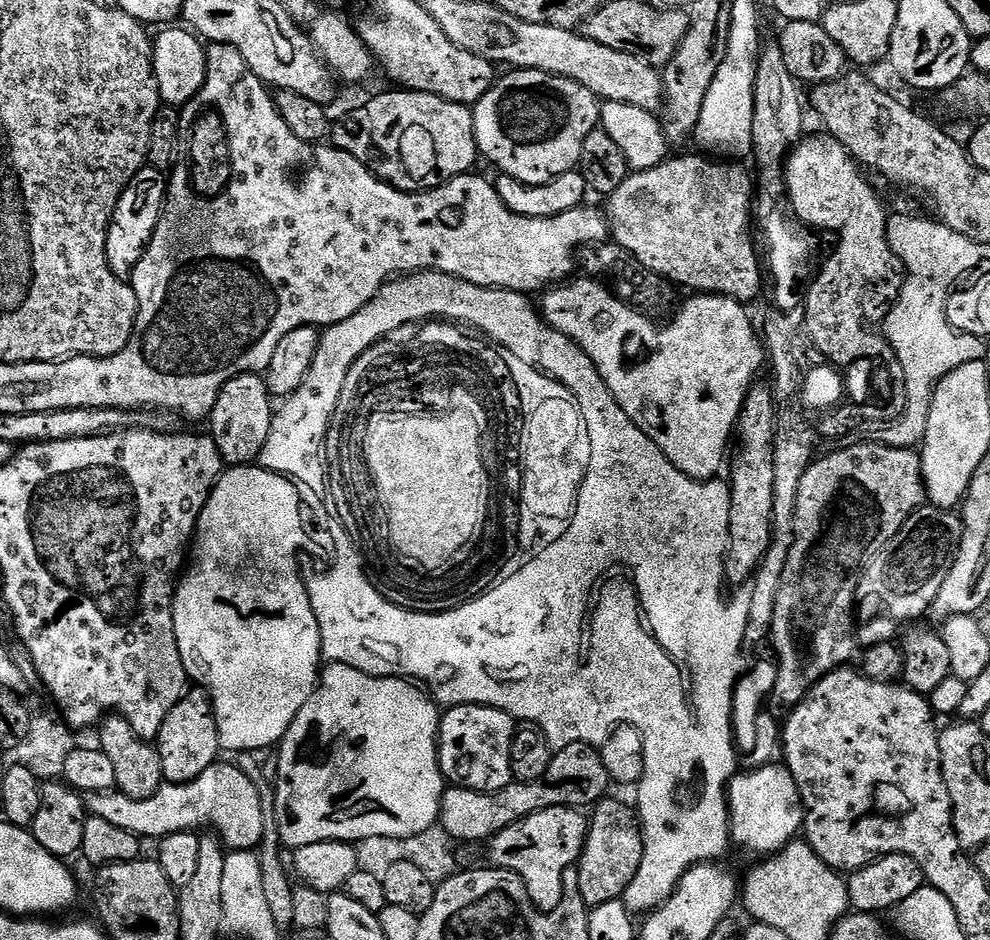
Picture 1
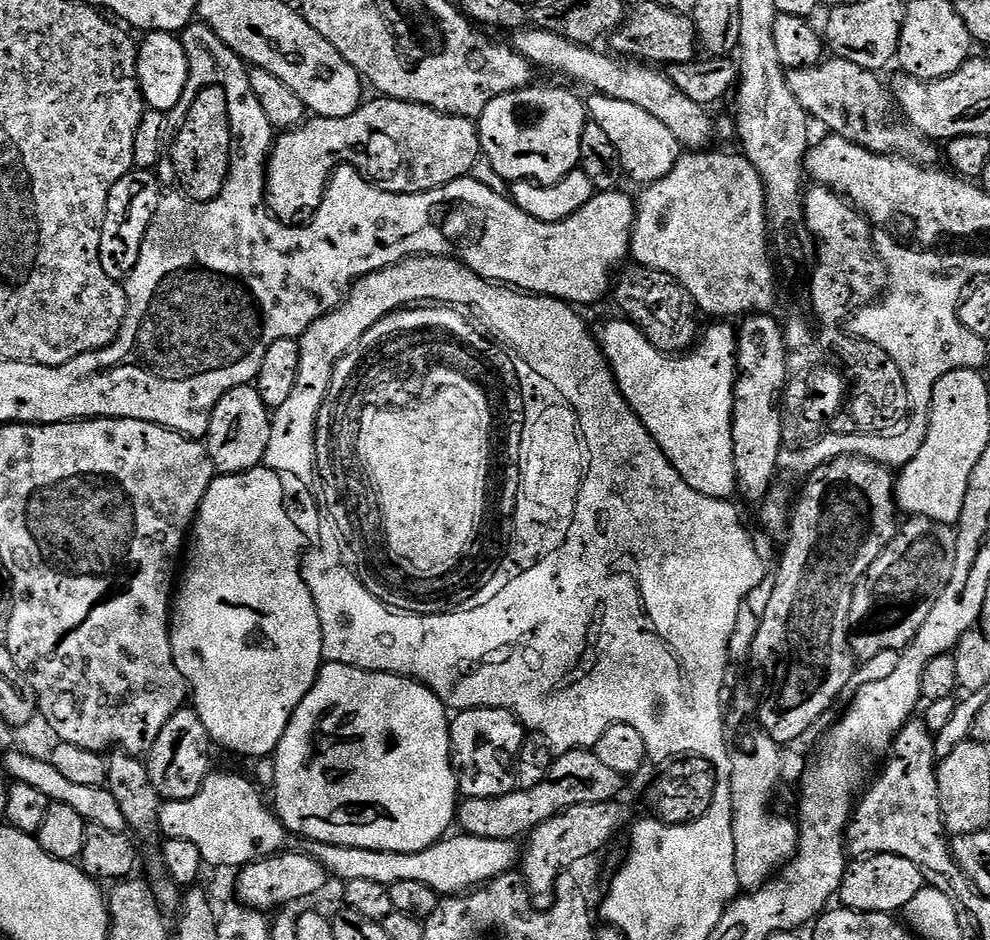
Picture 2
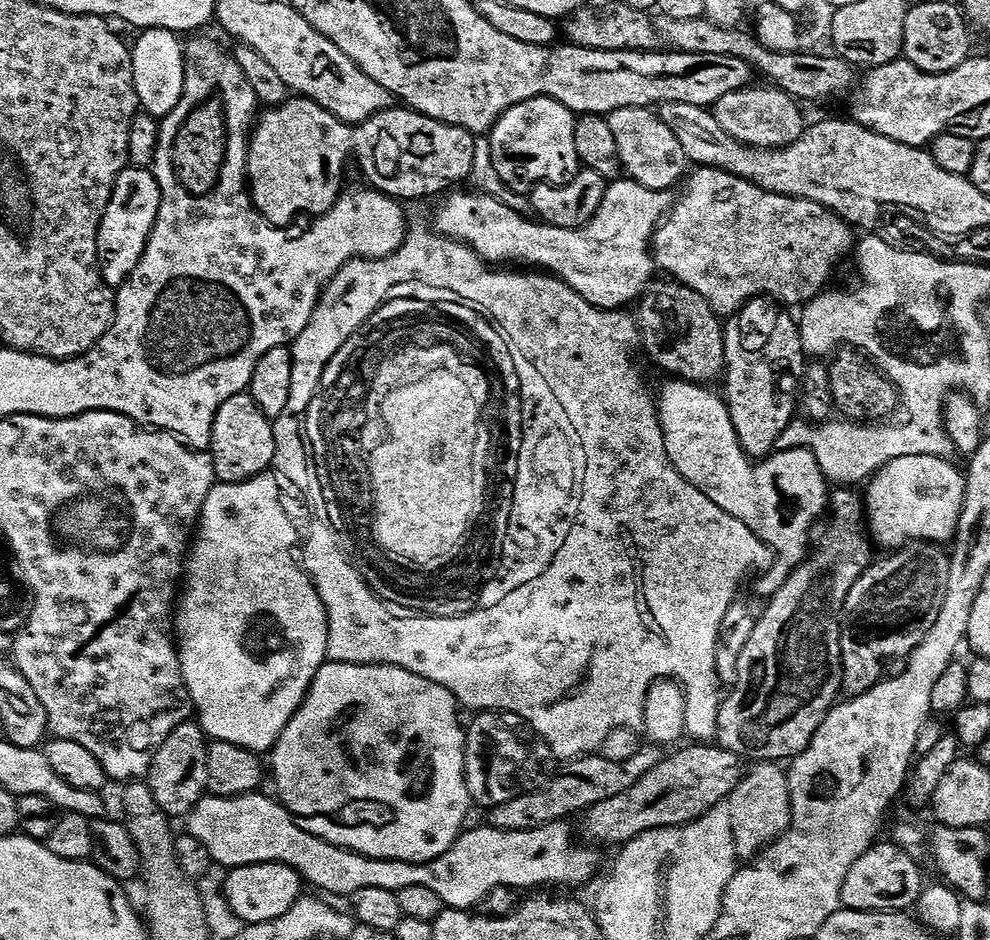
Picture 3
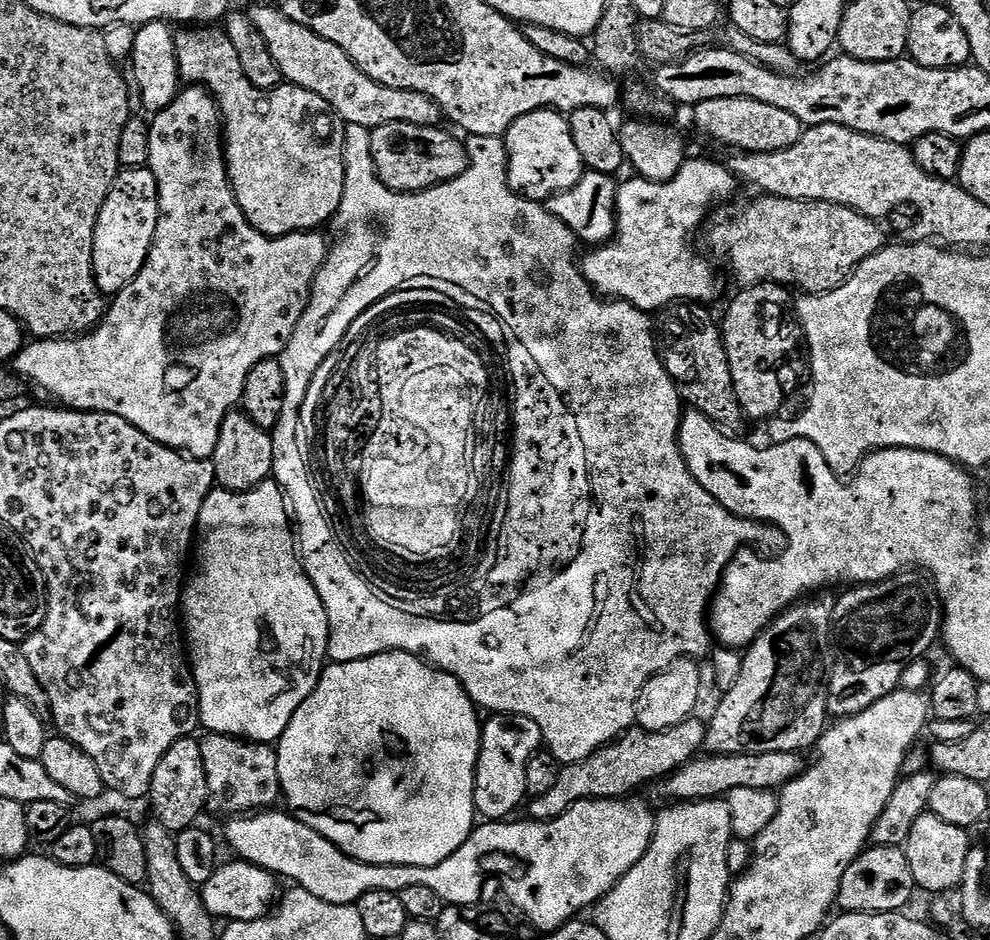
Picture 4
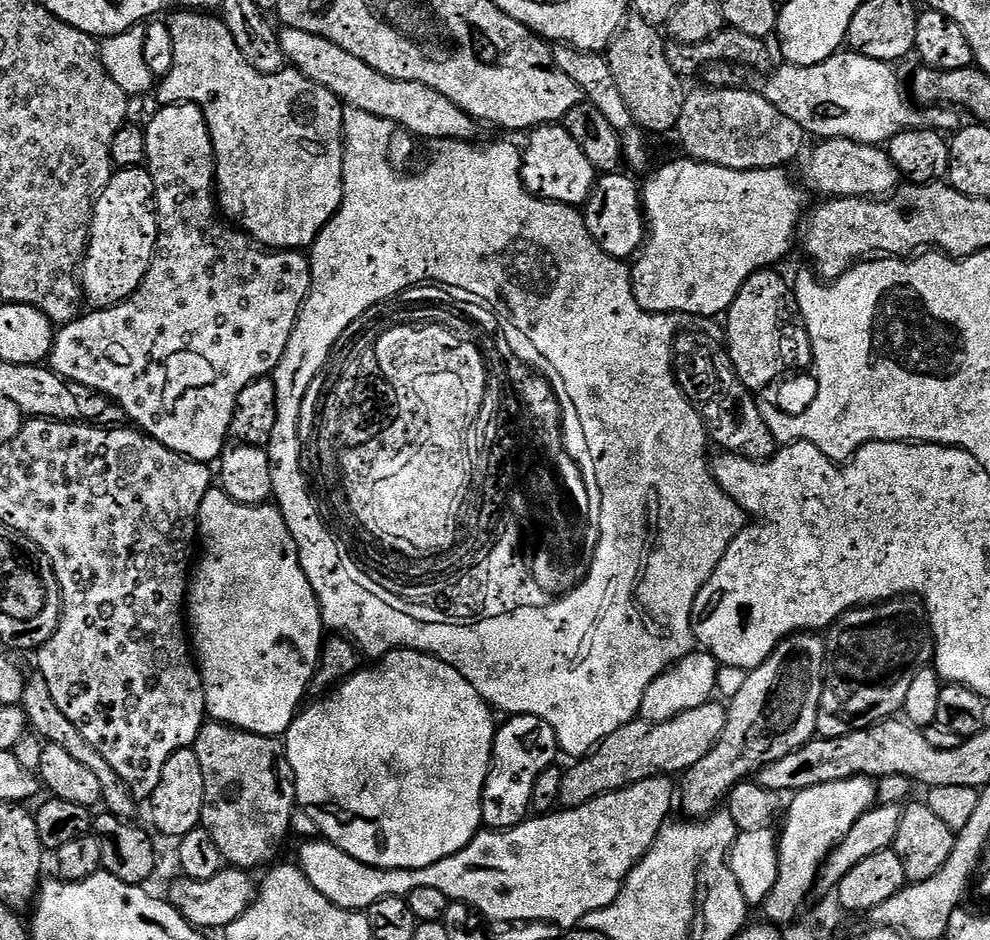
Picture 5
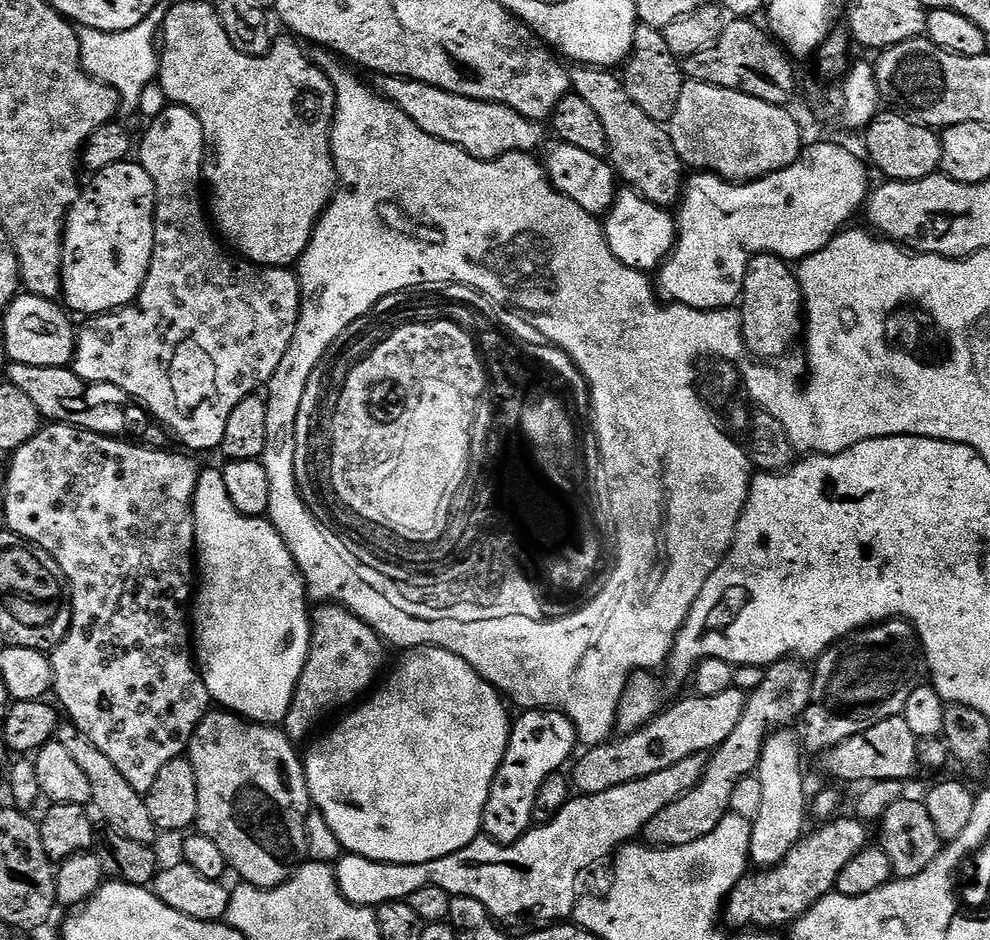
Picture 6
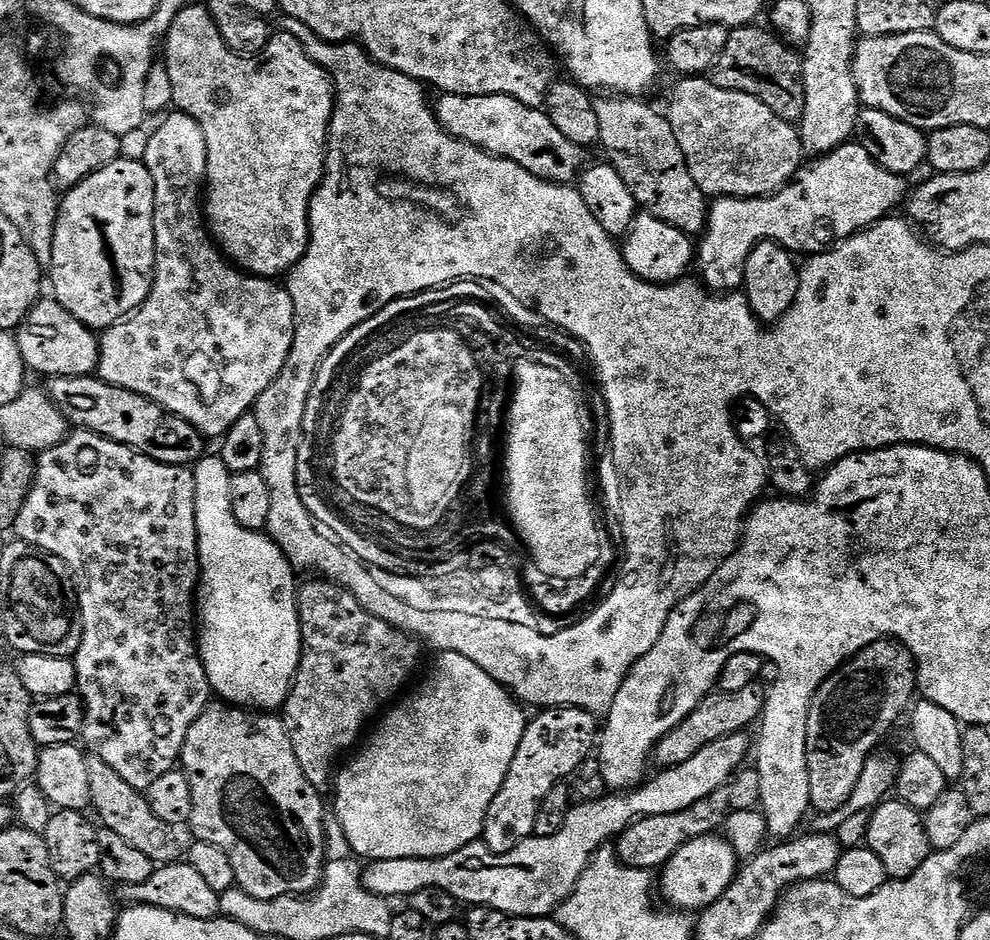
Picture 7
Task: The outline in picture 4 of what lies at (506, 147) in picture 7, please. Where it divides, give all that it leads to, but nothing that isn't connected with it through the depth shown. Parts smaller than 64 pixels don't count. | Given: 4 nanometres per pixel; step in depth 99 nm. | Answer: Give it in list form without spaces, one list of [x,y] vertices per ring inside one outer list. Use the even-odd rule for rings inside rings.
[[[279,7],[251,9],[250,15],[262,38],[266,38],[266,46],[270,46],[270,54],[274,62],[278,62],[285,81],[314,90],[318,98],[326,98],[345,125],[377,130],[393,124],[435,128],[441,123],[441,110],[430,98],[414,90],[398,90],[374,82],[374,78],[367,76],[342,49],[334,46],[334,42],[326,42],[326,38],[314,34],[314,30],[286,18]]]

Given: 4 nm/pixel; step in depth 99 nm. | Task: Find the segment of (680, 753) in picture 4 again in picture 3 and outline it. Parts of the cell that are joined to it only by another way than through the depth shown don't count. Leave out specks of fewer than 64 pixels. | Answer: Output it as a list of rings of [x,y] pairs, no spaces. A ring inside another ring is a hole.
[[[642,746],[632,758],[624,762],[608,761],[601,754],[585,754],[579,760],[573,760],[563,765],[560,775],[537,792],[521,791],[513,800],[502,806],[491,809],[487,813],[487,823],[498,830],[507,832],[521,832],[522,830],[534,830],[547,824],[553,824],[559,820],[567,821],[568,816],[583,813],[593,808],[598,802],[606,802],[606,798],[614,798],[614,794],[622,794],[622,790],[630,790],[642,774],[650,774],[654,766],[662,758],[662,752],[656,746]]]

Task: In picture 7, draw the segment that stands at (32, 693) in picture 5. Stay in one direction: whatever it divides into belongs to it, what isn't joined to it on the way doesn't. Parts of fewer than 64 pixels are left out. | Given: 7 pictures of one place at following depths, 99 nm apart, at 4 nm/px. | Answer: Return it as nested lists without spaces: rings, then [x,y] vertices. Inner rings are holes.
[[[89,755],[86,759],[86,778],[90,778],[90,805],[91,811],[96,811],[96,816],[101,821],[103,827],[114,830],[118,838],[122,838],[134,850],[139,850],[141,854],[146,854],[152,863],[157,866],[173,863],[176,856],[176,836],[173,825],[162,822],[162,818],[157,818],[148,806],[148,799],[145,793],[138,792],[130,782],[118,778],[110,766],[106,766],[100,758]]]

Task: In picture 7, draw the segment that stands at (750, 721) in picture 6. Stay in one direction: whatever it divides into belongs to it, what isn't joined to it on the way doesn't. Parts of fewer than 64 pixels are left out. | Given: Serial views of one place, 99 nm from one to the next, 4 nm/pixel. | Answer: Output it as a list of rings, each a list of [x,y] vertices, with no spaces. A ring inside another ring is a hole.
[[[721,790],[702,802],[694,802],[694,806],[686,806],[686,810],[678,810],[674,814],[658,814],[642,816],[632,821],[625,832],[615,837],[616,857],[628,868],[637,868],[643,872],[659,870],[665,862],[674,858],[686,842],[694,842],[694,838],[711,836],[723,825],[729,814],[728,793]]]

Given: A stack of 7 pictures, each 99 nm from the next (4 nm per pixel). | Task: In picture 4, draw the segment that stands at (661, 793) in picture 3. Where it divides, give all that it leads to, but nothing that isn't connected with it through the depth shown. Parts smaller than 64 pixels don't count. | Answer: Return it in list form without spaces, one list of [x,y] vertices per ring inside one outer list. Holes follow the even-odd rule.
[[[767,752],[766,754],[746,754],[717,756],[704,754],[683,764],[678,771],[663,781],[664,792],[672,800],[712,800],[715,796],[727,797],[734,790],[779,790],[801,776],[806,767],[804,752]]]

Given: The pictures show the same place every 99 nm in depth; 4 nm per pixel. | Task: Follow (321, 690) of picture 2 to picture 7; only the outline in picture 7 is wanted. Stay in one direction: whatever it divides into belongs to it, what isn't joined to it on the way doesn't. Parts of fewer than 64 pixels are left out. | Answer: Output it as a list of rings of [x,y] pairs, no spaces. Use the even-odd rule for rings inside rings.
[[[441,652],[435,658],[437,660],[436,665],[432,668],[432,677],[422,681],[408,697],[405,695],[399,701],[400,708],[389,707],[387,709],[388,717],[373,730],[372,737],[368,741],[365,739],[355,749],[356,757],[341,772],[339,769],[335,773],[336,820],[340,823],[340,828],[344,831],[349,846],[357,852],[355,855],[357,857],[365,856],[363,858],[365,861],[389,860],[390,858],[436,860],[439,856],[449,856],[462,850],[468,844],[477,843],[484,831],[486,810],[490,810],[490,802],[494,802],[494,794],[498,794],[498,790],[502,790],[502,782],[510,770],[510,762],[514,762],[514,754],[518,754],[518,742],[522,742],[522,734],[528,728],[529,717],[524,716],[523,710],[525,711],[525,709],[508,689],[501,686],[494,678],[490,678],[490,674],[486,674],[486,670],[482,670],[482,666],[470,662],[470,658],[462,658],[462,654],[457,652]]]

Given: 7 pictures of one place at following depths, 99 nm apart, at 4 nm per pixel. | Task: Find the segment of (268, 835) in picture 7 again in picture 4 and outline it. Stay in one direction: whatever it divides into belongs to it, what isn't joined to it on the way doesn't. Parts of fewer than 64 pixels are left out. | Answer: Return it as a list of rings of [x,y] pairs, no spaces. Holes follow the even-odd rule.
[[[208,734],[205,737],[200,740],[200,749],[202,762],[206,766],[209,813],[217,812],[223,818],[235,818],[241,814],[271,809],[275,805],[272,803],[281,799],[278,758],[273,745],[253,744],[251,740],[241,740],[235,736]]]

